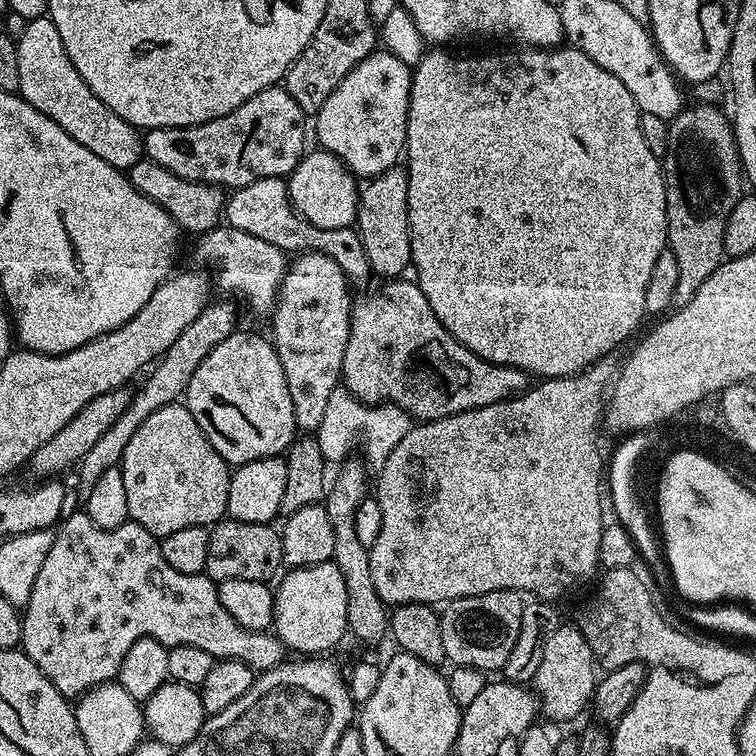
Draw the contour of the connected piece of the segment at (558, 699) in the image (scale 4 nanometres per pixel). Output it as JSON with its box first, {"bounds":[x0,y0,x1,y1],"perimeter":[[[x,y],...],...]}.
{"bounds":[534,622,598,720],"perimeter":[[[564,622],[558,630],[554,630],[554,634],[550,634],[546,650],[542,650],[542,662],[538,665],[534,681],[534,695],[539,711],[543,715],[545,712],[552,720],[572,720],[583,708],[589,707],[592,694],[596,691],[598,675],[596,676],[597,653],[593,641],[591,644],[588,640],[591,639],[575,623]]]}

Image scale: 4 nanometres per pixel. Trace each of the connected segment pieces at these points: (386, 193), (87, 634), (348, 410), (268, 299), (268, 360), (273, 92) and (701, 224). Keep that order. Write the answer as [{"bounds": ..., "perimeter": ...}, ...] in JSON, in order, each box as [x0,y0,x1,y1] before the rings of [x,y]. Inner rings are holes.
[{"bounds":[354,166,412,278],"perimeter":[[[397,166],[371,177],[368,184],[359,189],[354,227],[362,238],[369,269],[380,278],[400,278],[409,271],[412,263],[412,239],[410,238],[410,214],[408,213],[408,174]]]},{"bounds":[22,510,286,698],"perimeter":[[[83,510],[67,516],[56,528],[54,544],[34,579],[28,604],[22,610],[22,651],[50,682],[54,682],[63,696],[79,698],[100,684],[115,681],[126,650],[147,636],[162,642],[167,649],[198,646],[198,650],[206,650],[206,654],[216,660],[246,662],[254,670],[285,663],[286,649],[276,635],[271,631],[255,632],[238,626],[238,622],[230,618],[226,606],[222,606],[222,598],[218,598],[217,581],[207,574],[195,576],[174,570],[174,566],[162,558],[160,540],[150,534],[150,530],[131,522],[117,528],[103,528]]]},{"bounds":[314,386,413,470],"perimeter":[[[339,386],[330,395],[321,425],[316,428],[314,433],[314,439],[318,442],[325,461],[328,462],[332,462],[332,460],[343,462],[349,459],[351,452],[348,451],[355,444],[360,444],[361,450],[364,451],[363,459],[373,469],[378,470],[384,465],[386,458],[390,458],[394,446],[398,446],[398,442],[402,442],[402,438],[406,438],[406,434],[410,434],[413,426],[413,417],[409,416],[407,412],[403,412],[396,404],[387,402],[363,404],[347,388]]]},{"bounds":[196,226,289,317],"perimeter":[[[217,226],[203,233],[196,244],[196,256],[204,264],[216,267],[214,284],[224,292],[233,292],[233,297],[244,295],[244,300],[257,312],[267,317],[276,307],[278,289],[284,281],[284,273],[288,271],[289,257],[280,251],[278,246],[270,246],[262,238],[254,238],[254,234],[246,234],[246,230]]]},{"bounds":[186,330,298,466],"perimeter":[[[235,330],[210,350],[209,356],[202,360],[198,370],[194,371],[194,376],[190,378],[186,391],[186,406],[190,414],[194,414],[194,422],[198,422],[210,446],[214,446],[214,450],[218,450],[218,454],[230,466],[287,453],[298,432],[282,362],[272,347],[271,339],[264,337],[263,340],[252,332]]]},{"bounds":[143,86,306,190],"perimeter":[[[283,86],[267,88],[222,118],[185,128],[150,128],[143,133],[144,156],[183,180],[235,190],[258,178],[287,178],[305,155],[306,113]]]},{"bounds":[662,104,746,308],"perimeter":[[[696,104],[686,106],[670,121],[668,129],[668,149],[662,158],[664,185],[666,186],[666,218],[668,219],[667,251],[678,258],[678,290],[672,299],[676,308],[686,306],[694,294],[698,294],[698,286],[718,270],[718,266],[726,259],[724,251],[724,231],[730,218],[730,210],[738,206],[740,197],[746,188],[746,180],[742,175],[740,151],[736,145],[736,129],[733,121],[720,108],[712,104]]]}]

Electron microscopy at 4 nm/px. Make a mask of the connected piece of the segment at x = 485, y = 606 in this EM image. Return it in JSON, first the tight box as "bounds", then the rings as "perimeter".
{"bounds":[440,588,525,674],"perimeter":[[[508,588],[449,600],[440,612],[442,642],[446,645],[448,660],[461,668],[476,668],[485,674],[499,673],[506,666],[506,658],[510,658],[510,650],[514,650],[514,642],[518,642],[525,603],[521,593]]]}

